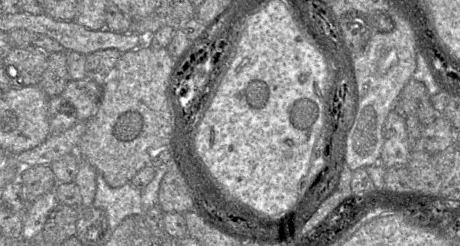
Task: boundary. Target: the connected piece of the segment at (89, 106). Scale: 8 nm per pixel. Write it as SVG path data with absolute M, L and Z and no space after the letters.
M82 79L69 80L60 96L74 106L78 121L89 121L96 113L100 94L101 84Z

